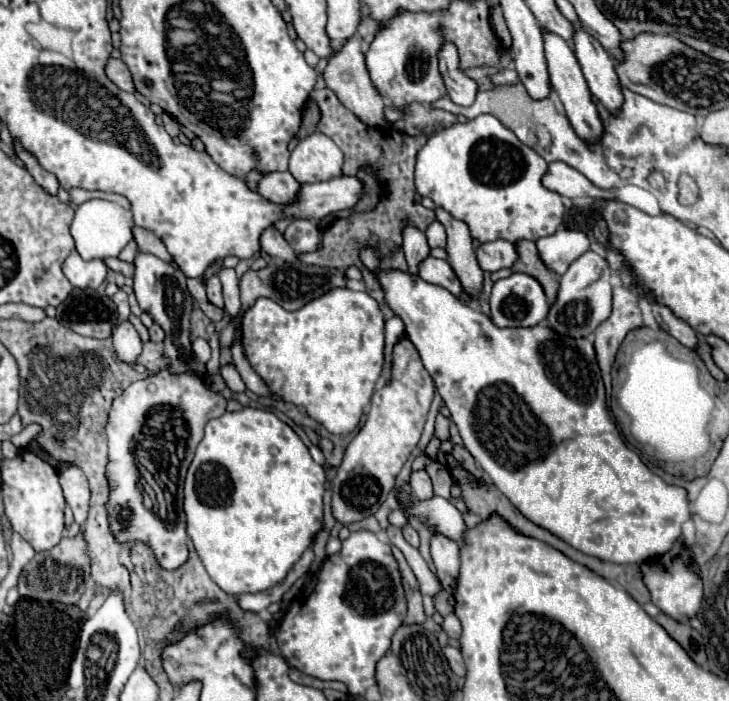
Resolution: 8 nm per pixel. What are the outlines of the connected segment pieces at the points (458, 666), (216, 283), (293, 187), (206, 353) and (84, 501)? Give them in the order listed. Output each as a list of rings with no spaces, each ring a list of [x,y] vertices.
[[[446,647],[444,649],[444,655],[452,667],[452,671],[458,675],[458,677],[466,677],[466,667],[464,667],[464,659],[460,655],[460,651],[456,647]]]
[[[214,275],[214,277],[210,277],[208,281],[206,281],[206,295],[208,295],[208,301],[212,303],[212,305],[216,305],[216,307],[224,307],[224,301],[222,301],[222,285],[220,285],[220,279],[218,279],[218,275]]]
[[[274,171],[260,179],[258,193],[276,205],[288,205],[296,197],[300,183],[288,171]]]
[[[196,339],[196,341],[192,343],[192,349],[194,349],[194,353],[196,353],[196,357],[198,357],[200,363],[206,363],[206,361],[210,359],[210,345],[208,345],[208,341]]]
[[[68,467],[60,473],[60,483],[64,489],[64,497],[68,505],[74,511],[76,523],[84,523],[90,509],[90,491],[88,491],[88,479],[84,479],[84,473],[78,467]]]

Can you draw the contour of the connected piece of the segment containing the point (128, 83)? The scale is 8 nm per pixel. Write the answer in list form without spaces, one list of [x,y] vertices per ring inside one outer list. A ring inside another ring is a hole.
[[[110,57],[108,63],[106,63],[106,75],[108,79],[118,85],[122,91],[128,91],[128,93],[134,93],[134,83],[132,83],[132,77],[130,77],[130,71],[126,67],[126,63],[122,59],[114,59]]]

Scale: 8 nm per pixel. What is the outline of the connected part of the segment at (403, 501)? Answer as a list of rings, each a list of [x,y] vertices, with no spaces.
[[[408,491],[396,493],[396,499],[404,509],[404,513],[420,519],[430,529],[430,533],[444,535],[456,543],[464,543],[468,527],[464,523],[462,513],[448,499],[434,495],[432,499],[420,501]]]

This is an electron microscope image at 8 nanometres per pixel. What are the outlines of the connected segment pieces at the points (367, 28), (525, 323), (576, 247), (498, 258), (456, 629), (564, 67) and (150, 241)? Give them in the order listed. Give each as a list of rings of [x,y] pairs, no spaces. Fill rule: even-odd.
[[[362,17],[362,21],[360,21],[360,27],[358,27],[358,33],[362,35],[362,39],[366,41],[366,43],[370,43],[372,39],[374,39],[374,33],[378,31],[378,25],[376,25],[376,21],[372,21],[370,17]]]
[[[512,273],[492,287],[490,311],[498,327],[534,327],[548,315],[544,289],[536,279],[524,273]]]
[[[560,227],[554,235],[536,239],[536,249],[552,273],[564,275],[564,271],[590,249],[590,237],[582,231]]]
[[[504,239],[492,241],[492,243],[482,243],[476,249],[476,259],[482,271],[498,271],[504,267],[512,267],[516,261],[516,247]]]
[[[450,613],[450,615],[446,615],[446,617],[444,617],[444,623],[442,623],[442,627],[444,627],[446,635],[450,637],[450,641],[452,641],[452,643],[458,643],[462,627],[460,627],[460,619],[458,619],[454,613]]]
[[[542,29],[542,37],[544,37],[544,53],[546,53],[546,63],[548,63],[548,73],[550,73],[550,85],[558,93],[574,131],[582,139],[588,139],[588,143],[594,143],[596,139],[602,137],[602,121],[600,121],[600,115],[598,115],[598,107],[590,97],[588,83],[582,75],[578,59],[574,55],[572,47],[564,39],[560,39],[560,35],[556,35],[548,29]]]
[[[134,227],[134,239],[138,241],[138,249],[140,251],[146,251],[146,253],[152,253],[156,257],[160,257],[162,261],[170,263],[172,257],[168,255],[164,243],[160,243],[160,239],[156,239],[156,235],[152,235],[152,231],[144,231],[140,227]]]

